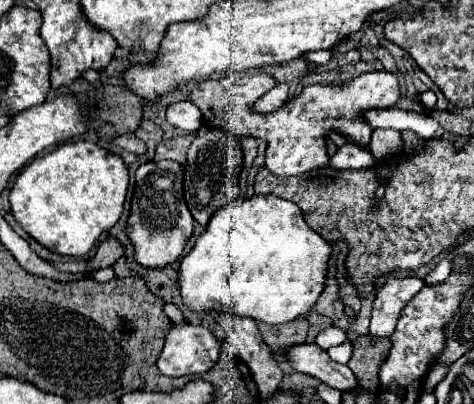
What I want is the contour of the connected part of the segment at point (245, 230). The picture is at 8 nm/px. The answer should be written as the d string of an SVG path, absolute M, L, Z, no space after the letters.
M253 195L239 205L223 207L211 217L205 233L179 265L181 297L197 313L231 311L271 325L287 323L305 317L317 303L327 283L331 251L331 243L305 223L301 209L293 201L275 195Z

